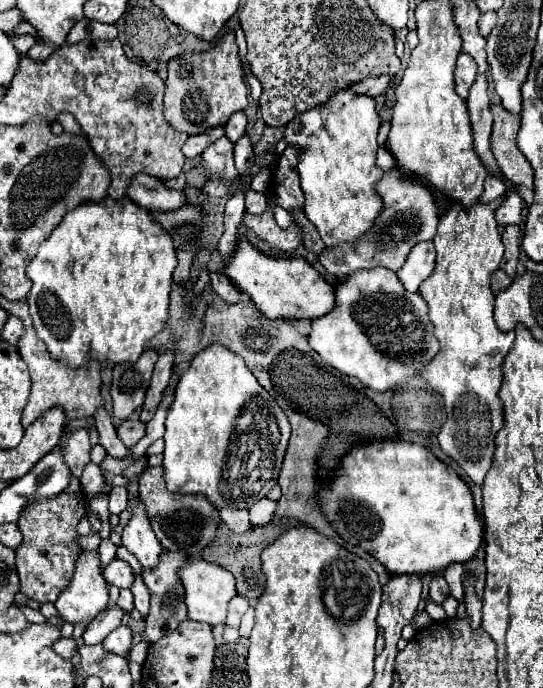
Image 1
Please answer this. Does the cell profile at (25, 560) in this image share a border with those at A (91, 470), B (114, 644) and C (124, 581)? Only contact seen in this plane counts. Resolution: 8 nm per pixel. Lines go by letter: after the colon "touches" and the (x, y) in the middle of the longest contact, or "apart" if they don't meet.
A: touches (82, 488)
B: apart
C: apart

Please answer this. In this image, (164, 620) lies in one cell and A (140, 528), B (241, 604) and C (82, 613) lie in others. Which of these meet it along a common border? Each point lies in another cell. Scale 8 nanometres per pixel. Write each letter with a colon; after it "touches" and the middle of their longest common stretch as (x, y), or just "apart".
A: touches (158, 563)
B: apart
C: apart

